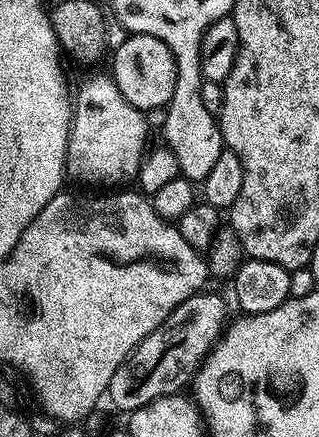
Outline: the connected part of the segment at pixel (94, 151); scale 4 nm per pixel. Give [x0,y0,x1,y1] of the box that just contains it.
[67,78,149,189]

